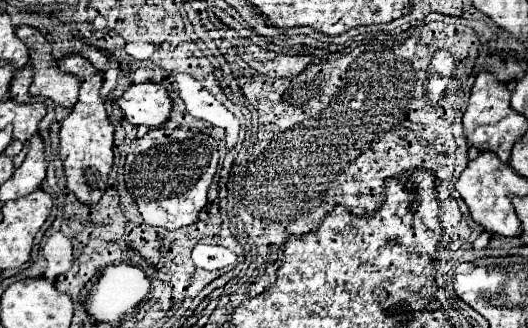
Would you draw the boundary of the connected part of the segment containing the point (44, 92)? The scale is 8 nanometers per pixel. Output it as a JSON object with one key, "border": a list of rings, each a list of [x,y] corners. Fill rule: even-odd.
{"border":[[[20,24],[16,34],[30,50],[30,64],[34,68],[34,82],[30,86],[32,96],[44,96],[64,108],[72,108],[78,100],[80,82],[74,74],[62,72],[50,54],[50,44],[40,30]]]}

